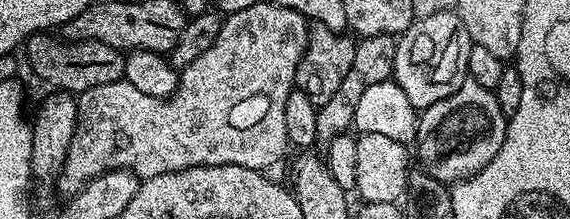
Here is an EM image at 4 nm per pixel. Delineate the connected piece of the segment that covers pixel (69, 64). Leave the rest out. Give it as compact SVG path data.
M38 33L29 36L24 44L23 52L29 58L29 67L45 83L50 83L50 88L66 93L80 93L87 89L95 89L95 85L107 85L123 78L125 74L125 55L115 50L111 45L103 45L103 41L78 39L76 41L62 41L49 33Z

